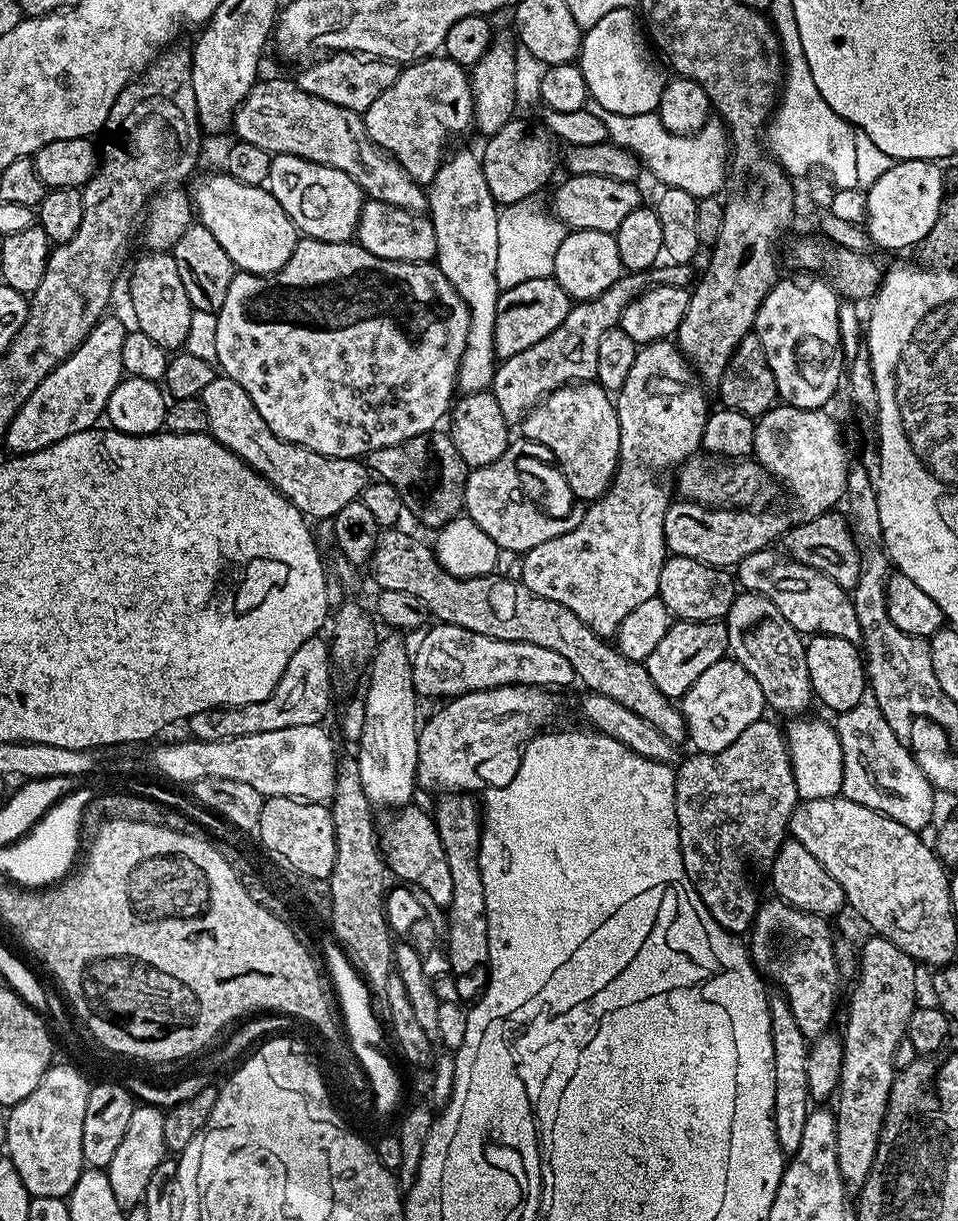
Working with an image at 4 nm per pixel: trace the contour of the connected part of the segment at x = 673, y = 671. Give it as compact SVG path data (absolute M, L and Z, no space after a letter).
M676 620L666 630L662 642L642 661L645 670L650 674L650 682L662 690L669 700L676 702L683 698L698 678L710 666L725 659L728 652L728 625L715 620Z

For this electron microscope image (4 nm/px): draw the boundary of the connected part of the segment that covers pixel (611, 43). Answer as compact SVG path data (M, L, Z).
M619 8L598 18L583 33L578 63L589 97L597 100L604 112L633 116L657 111L666 83L665 65L662 60L660 65L659 59L642 27L641 17L633 9Z

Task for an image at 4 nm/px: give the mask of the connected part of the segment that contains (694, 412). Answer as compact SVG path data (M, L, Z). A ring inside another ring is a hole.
M671 339L643 345L636 353L634 366L630 366L626 382L614 396L620 423L620 462L612 478L612 487L597 500L591 501L585 507L588 509L584 517L577 524L573 523L568 531L523 553L524 585L534 594L550 598L550 602L570 606L570 610L574 610L574 614L578 614L578 618L590 626L590 630L605 638L615 637L622 626L622 618L626 618L634 606L658 595L658 578L670 555L664 537L670 497L660 485L660 472L666 471L671 464L683 464L701 451L703 428L710 413L701 384L700 377L693 372L692 365Z

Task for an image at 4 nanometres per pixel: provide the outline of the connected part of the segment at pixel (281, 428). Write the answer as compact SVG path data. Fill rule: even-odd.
M311 238L297 239L294 254L290 254L290 262L286 262L286 266L282 266L282 270L272 272L269 276L237 271L236 277L230 282L230 290L226 290L226 302L222 302L220 311L215 315L217 318L217 358L215 363L218 365L219 371L223 375L229 376L234 382L238 382L238 386L242 386L242 390L246 390L246 394L250 394L250 402L254 402L254 406L258 406L258 414L262 414L262 422L266 422L266 426L270 426L270 430L275 436L291 444L306 446L318 454L326 454L334 458L364 458L373 452L380 452L383 448L393 448L399 444L415 441L415 436L427 437L439 425L436 423L443 416L445 419L449 415L454 403L452 392L457 391L456 375L458 374L458 366L462 362L462 350L466 350L466 334L470 330L470 314L466 302L462 302L458 290L454 290L454 286L450 286L446 274L442 274L442 270L437 268L435 263L411 264L405 260L387 260L370 254L370 250L363 248L359 242L322 242Z

